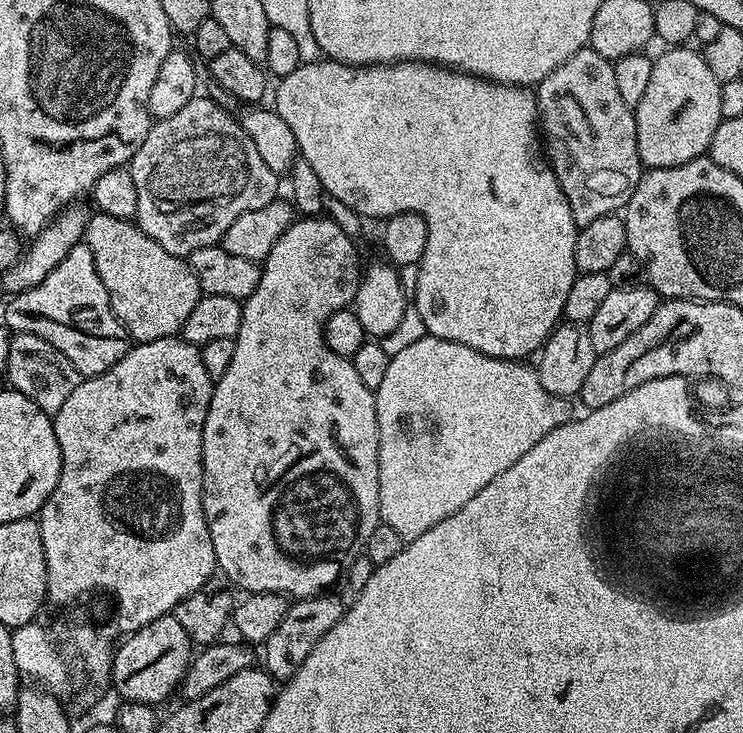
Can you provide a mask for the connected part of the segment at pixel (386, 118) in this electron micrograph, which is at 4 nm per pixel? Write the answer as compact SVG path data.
M327 58L303 64L283 77L275 85L276 104L274 110L290 126L294 133L299 155L310 162L311 169L318 174L325 193L341 200L361 218L413 212L426 218L430 239L426 242L426 254L419 262L420 273L414 285L414 309L421 315L429 336L437 336L462 346L470 346L487 356L503 360L523 361L528 355L539 353L548 336L561 323L566 306L566 294L574 286L578 275L574 262L574 242L578 226L570 214L566 194L558 186L558 178L546 159L542 147L542 136L538 131L536 97L527 87L515 84L494 84L483 76L470 76L466 72L453 70L438 64L425 64L423 60L398 60L394 64L343 64Z

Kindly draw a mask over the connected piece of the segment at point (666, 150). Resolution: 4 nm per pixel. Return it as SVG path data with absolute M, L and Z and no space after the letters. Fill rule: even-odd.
M672 46L653 59L646 94L636 107L638 154L645 169L682 166L705 155L722 119L720 79L710 70L703 51Z

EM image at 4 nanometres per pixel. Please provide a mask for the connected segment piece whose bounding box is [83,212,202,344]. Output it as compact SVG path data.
M96 212L95 214L89 215L88 225L84 231L83 243L88 245L90 254L94 254L94 266L98 270L98 278L102 278L102 286L106 286L106 294L110 298L110 306L114 310L116 317L124 324L124 328L128 331L129 337L131 337L133 341L145 344L158 338L166 338L167 336L175 337L177 333L183 329L186 318L190 318L190 314L194 311L194 306L198 306L202 295L198 278L194 274L192 267L188 265L185 257L170 254L170 250L162 250L162 246L158 246L158 242L154 242L154 238L150 238L146 235L146 233L140 229L139 224L132 220L114 218L105 212Z

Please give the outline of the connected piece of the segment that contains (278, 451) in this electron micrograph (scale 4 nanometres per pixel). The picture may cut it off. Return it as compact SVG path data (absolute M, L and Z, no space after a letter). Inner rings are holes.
M321 214L316 216L305 216L303 218L293 219L292 225L286 230L286 234L282 234L282 238L278 238L278 242L274 242L274 250L270 250L270 254L262 262L262 271L260 281L254 290L254 294L250 294L247 300L243 301L244 313L242 314L242 326L236 335L236 349L234 350L234 359L230 362L230 366L226 370L226 374L222 374L215 381L212 397L210 398L210 406L206 414L206 422L204 423L204 433L202 434L202 458L204 459L204 517L208 523L210 530L210 542L214 542L214 554L216 555L217 569L222 573L225 572L234 583L240 588L245 588L245 593L253 592L280 592L289 598L303 598L306 596L318 596L329 591L328 588L337 583L340 577L344 575L345 570L350 566L350 562L354 562L356 557L361 555L367 549L370 542L370 534L374 534L374 530L381 524L380 519L380 487L378 486L378 414L376 413L376 393L373 389L368 388L362 382L362 378L358 378L358 374L354 371L351 359L347 356L339 356L334 354L334 350L330 350L330 346L326 346L324 341L324 324L338 310L349 307L356 299L356 291L360 285L360 277L362 275L362 264L360 268L360 256L356 253L357 241L353 237L348 236L342 227L338 226L338 222L329 219L327 215Z

